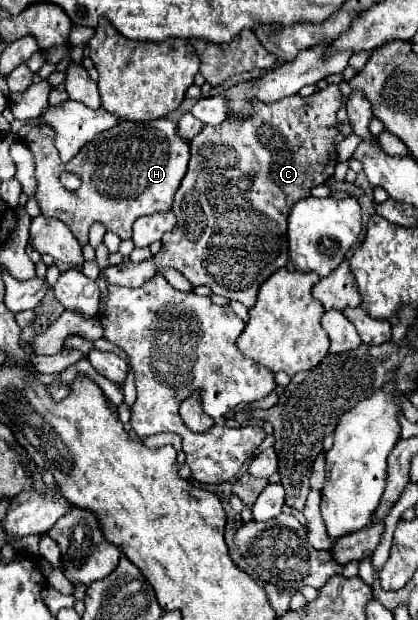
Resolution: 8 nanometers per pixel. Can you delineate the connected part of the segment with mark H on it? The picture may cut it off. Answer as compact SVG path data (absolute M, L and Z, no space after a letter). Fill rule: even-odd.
M170 119L120 121L112 129L98 133L94 141L68 163L60 161L54 147L54 131L46 125L36 125L20 143L34 155L34 197L42 215L66 223L80 245L88 243L88 229L94 221L102 221L106 229L120 235L120 239L130 239L132 225L138 217L168 211L190 159L188 141L178 135L178 123ZM78 171L88 171L88 179L82 179L76 191L68 191L60 183L60 175L74 173L80 177Z

